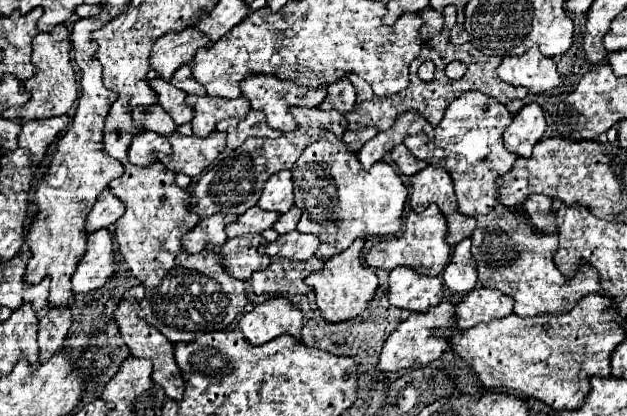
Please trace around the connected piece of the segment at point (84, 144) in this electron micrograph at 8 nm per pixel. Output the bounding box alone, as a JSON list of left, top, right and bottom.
[24,19,124,307]

